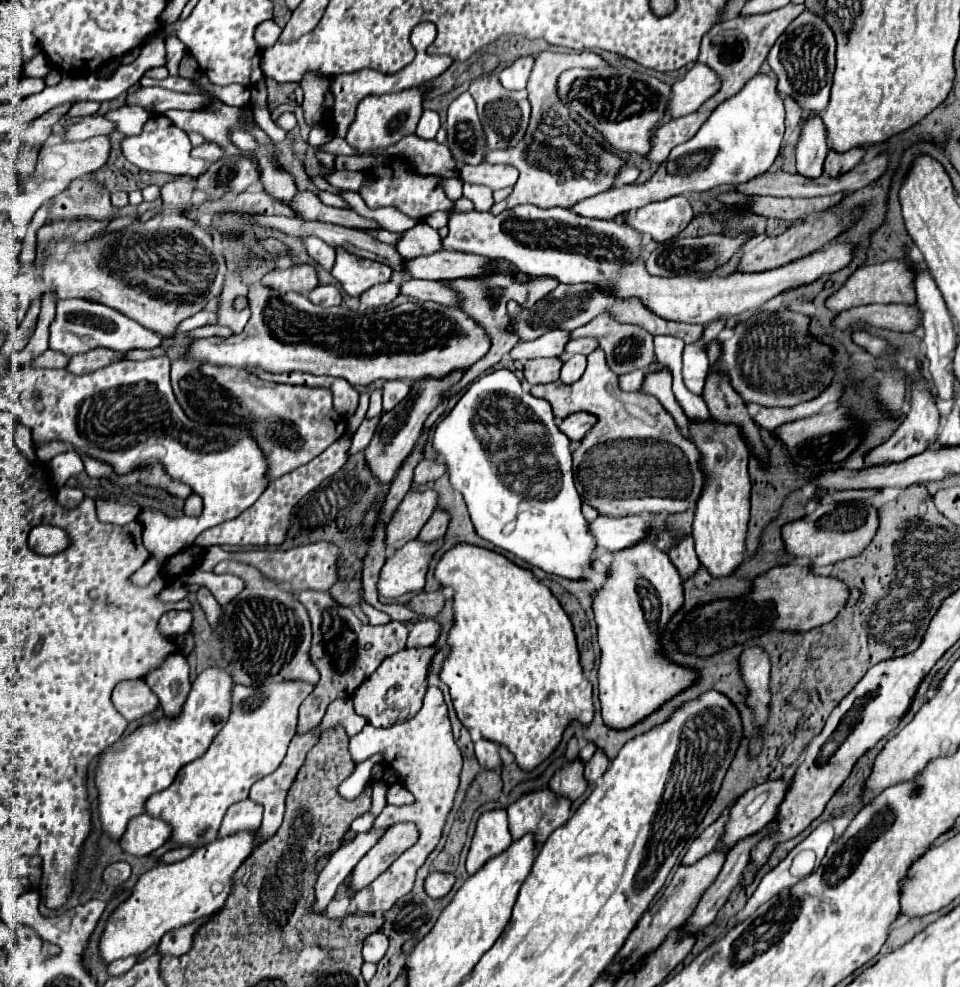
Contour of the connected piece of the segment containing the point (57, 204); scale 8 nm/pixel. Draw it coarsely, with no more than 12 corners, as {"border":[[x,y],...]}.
{"border":[[74,179],[50,199],[52,219],[108,219],[147,210],[162,200],[118,209],[110,193],[88,179]]}

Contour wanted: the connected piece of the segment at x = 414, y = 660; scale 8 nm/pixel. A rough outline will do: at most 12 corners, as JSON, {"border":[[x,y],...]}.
{"border":[[434,647],[402,649],[352,695],[372,727],[410,721]]}

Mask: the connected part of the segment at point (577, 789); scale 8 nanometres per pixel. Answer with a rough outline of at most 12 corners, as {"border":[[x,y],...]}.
{"border":[[584,761],[564,763],[550,789],[576,801],[588,787]]}

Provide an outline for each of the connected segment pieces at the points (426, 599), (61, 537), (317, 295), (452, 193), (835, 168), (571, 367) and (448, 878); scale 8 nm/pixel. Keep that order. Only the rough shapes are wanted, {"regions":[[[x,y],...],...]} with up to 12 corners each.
{"regions":[[[440,591],[420,593],[410,607],[424,617],[434,617],[444,603]],[[38,525],[28,545],[40,555],[54,555],[68,547],[60,527]],[[332,285],[316,287],[308,299],[322,307],[340,305],[342,295]],[[438,177],[442,189],[452,201],[462,197],[458,177]],[[852,147],[848,153],[828,151],[824,169],[840,175],[854,169],[864,157],[864,147]],[[584,355],[566,357],[560,381],[574,383],[586,369]],[[430,873],[424,881],[426,893],[444,897],[454,885],[452,873]]]}

